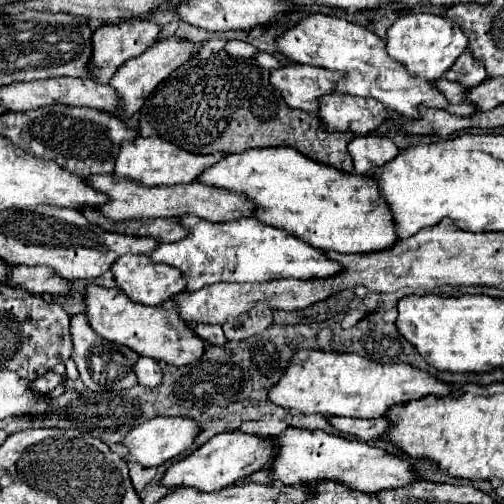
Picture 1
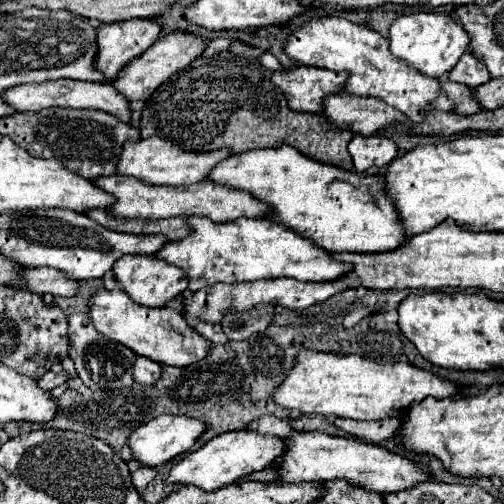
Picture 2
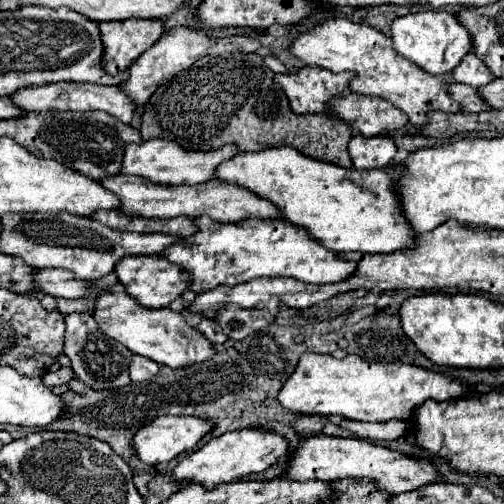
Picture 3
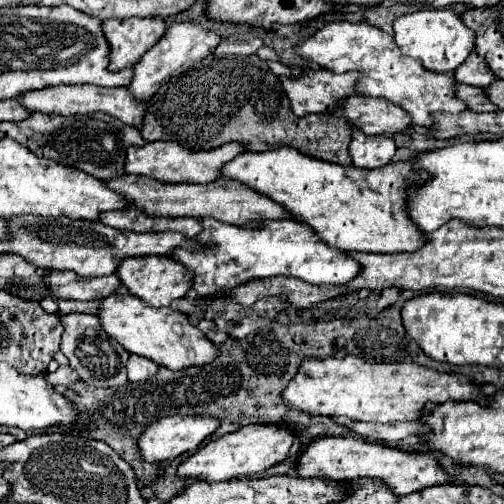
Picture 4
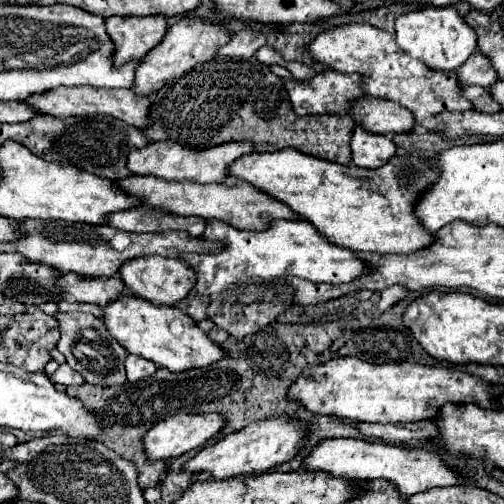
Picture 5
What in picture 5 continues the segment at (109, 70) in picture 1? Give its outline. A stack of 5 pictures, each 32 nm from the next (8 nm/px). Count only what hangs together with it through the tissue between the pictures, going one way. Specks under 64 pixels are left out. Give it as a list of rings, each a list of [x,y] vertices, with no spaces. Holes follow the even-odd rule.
[[[110,16],[106,20],[108,34],[116,44],[116,66],[132,58],[144,58],[162,42],[168,30],[168,16]]]

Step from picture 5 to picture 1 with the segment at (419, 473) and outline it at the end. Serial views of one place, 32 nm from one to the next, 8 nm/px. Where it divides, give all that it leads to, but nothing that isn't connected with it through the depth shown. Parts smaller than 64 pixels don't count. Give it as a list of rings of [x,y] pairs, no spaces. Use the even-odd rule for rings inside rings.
[[[288,428],[284,434],[274,436],[274,446],[278,448],[278,456],[274,456],[272,460],[272,476],[274,480],[280,480],[284,484],[314,484],[318,480],[338,480],[354,490],[380,492],[402,488],[418,478],[418,474],[406,460],[366,442],[332,436],[322,430]]]

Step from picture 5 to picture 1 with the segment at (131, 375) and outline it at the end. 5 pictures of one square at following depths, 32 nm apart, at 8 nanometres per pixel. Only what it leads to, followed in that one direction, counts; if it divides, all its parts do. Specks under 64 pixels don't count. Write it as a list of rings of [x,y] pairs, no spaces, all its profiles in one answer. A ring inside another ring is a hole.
[[[140,358],[136,362],[136,378],[138,378],[138,384],[154,388],[162,380],[162,368],[152,358]]]

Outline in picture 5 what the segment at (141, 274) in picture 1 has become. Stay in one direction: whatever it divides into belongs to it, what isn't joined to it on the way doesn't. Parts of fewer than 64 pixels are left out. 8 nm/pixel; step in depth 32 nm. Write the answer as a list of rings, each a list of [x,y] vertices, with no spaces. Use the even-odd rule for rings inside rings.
[[[140,256],[136,260],[128,260],[124,262],[124,268],[120,268],[120,278],[132,294],[152,302],[154,306],[172,306],[184,300],[196,284],[196,272],[188,268],[188,264],[182,258],[164,256]]]

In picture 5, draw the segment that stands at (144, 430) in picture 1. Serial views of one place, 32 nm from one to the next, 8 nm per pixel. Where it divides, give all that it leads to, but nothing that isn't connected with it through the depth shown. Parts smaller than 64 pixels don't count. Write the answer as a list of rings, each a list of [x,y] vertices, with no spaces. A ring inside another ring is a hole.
[[[176,414],[150,428],[144,436],[146,454],[150,460],[182,456],[214,438],[224,426],[226,416],[220,414]]]

